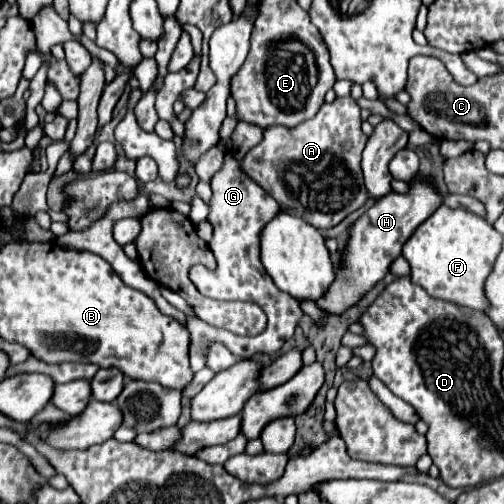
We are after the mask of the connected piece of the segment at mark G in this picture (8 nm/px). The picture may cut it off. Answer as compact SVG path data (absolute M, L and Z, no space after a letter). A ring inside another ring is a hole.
M225 154L223 168L213 176L211 180L213 198L211 198L211 210L209 210L209 222L213 224L213 240L209 244L211 252L217 258L217 268L209 270L202 265L191 268L191 280L201 290L203 296L215 298L215 300L243 300L243 302L255 302L265 314L267 314L267 328L257 336L233 336L233 333L225 329L211 328L211 325L199 318L187 318L187 328L191 334L191 340L195 340L195 346L191 346L189 362L191 370L199 372L205 362L199 354L207 342L221 342L225 344L231 354L241 358L251 358L255 354L275 354L295 332L303 312L293 300L293 296L281 292L271 276L265 272L261 258L259 258L259 236L267 222L271 222L277 212L281 212L279 204L249 176L239 170L239 162Z

